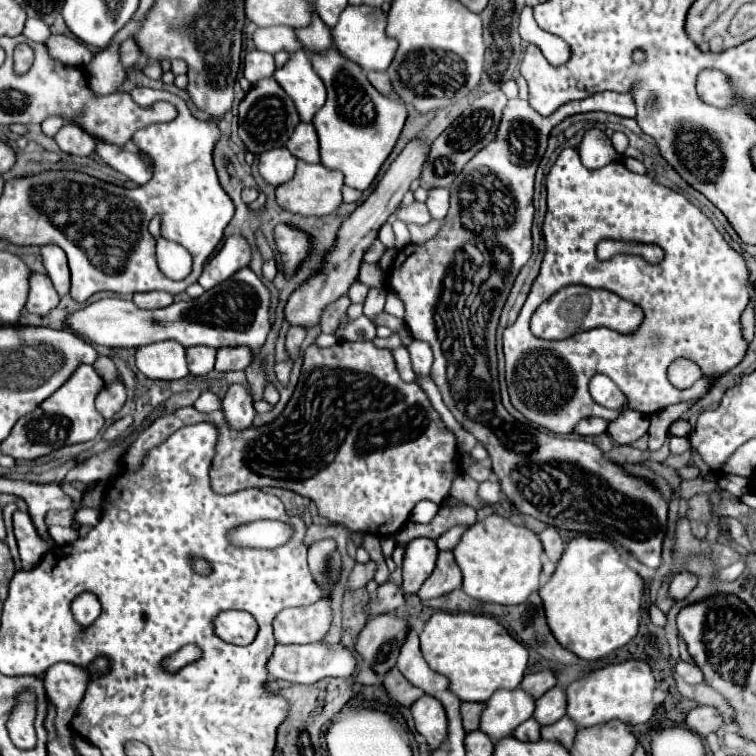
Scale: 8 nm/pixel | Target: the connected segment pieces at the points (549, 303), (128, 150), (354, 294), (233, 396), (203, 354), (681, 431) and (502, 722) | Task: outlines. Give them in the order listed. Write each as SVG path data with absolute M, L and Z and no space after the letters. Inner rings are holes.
M569 285L557 291L543 305L539 305L539 309L533 313L533 319L531 319L531 331L537 337L545 337L545 339L567 339L591 327L609 327L619 333L631 333L639 327L641 319L643 319L643 313L637 305L613 295L611 291L591 289L583 285Z
M97 139L95 151L109 167L123 173L137 185L143 185L143 181L151 179L151 161L131 141L127 141L123 147L117 147Z
M355 281L355 283L351 285L351 289L347 291L347 295L349 295L351 303L363 303L363 301L365 301L365 297L367 297L367 291L369 291L369 287L365 287L363 283Z
M241 385L229 387L225 399L221 401L221 411L231 431L243 431L251 427L251 421L255 417L253 399Z
M189 347L187 349L187 363L191 375L207 375L213 371L215 365L215 349L213 347Z
M676 420L670 425L669 432L673 436L688 437L692 432L692 426L688 421Z
M499 689L485 703L485 709L479 719L479 729L487 733L493 741L511 737L515 727L527 721L533 715L535 701L521 689Z

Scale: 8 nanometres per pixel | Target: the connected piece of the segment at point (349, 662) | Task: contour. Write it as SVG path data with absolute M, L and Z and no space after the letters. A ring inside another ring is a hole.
M275 645L271 661L267 661L267 671L273 679L285 679L291 683L315 683L323 677L351 677L355 673L355 655L341 645Z

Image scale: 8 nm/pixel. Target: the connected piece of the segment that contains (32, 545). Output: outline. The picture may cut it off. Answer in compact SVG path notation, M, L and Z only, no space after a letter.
M15 511L13 527L15 527L15 537L17 537L23 569L31 571L47 553L47 549L53 547L53 543L45 543L45 539L39 537L39 531L35 529L27 511Z

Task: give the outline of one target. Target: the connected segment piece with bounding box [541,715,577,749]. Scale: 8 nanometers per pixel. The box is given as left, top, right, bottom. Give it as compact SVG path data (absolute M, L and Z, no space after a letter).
M565 715L561 717L557 723L553 725L547 725L547 727L541 727L541 737L547 739L547 741L557 741L561 743L565 749L571 749L573 745L573 739L575 739L575 733L577 733L577 727L575 723Z

